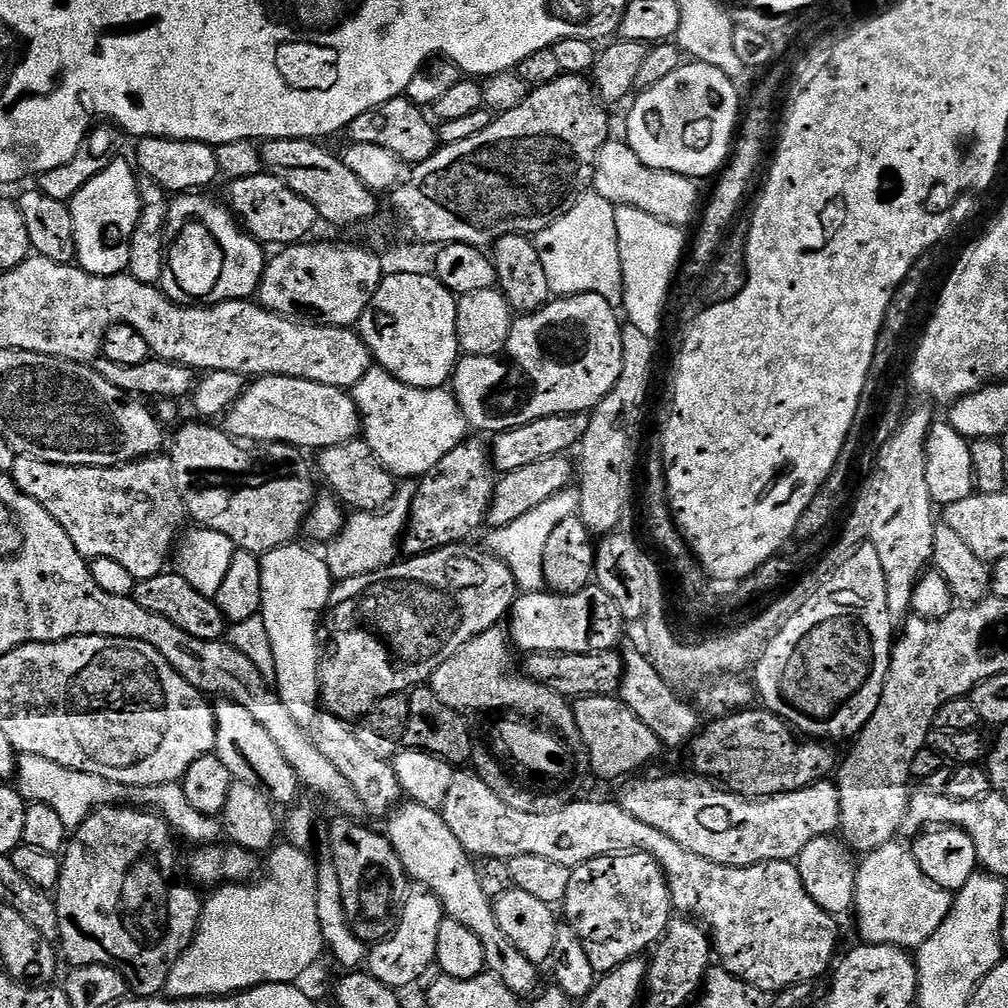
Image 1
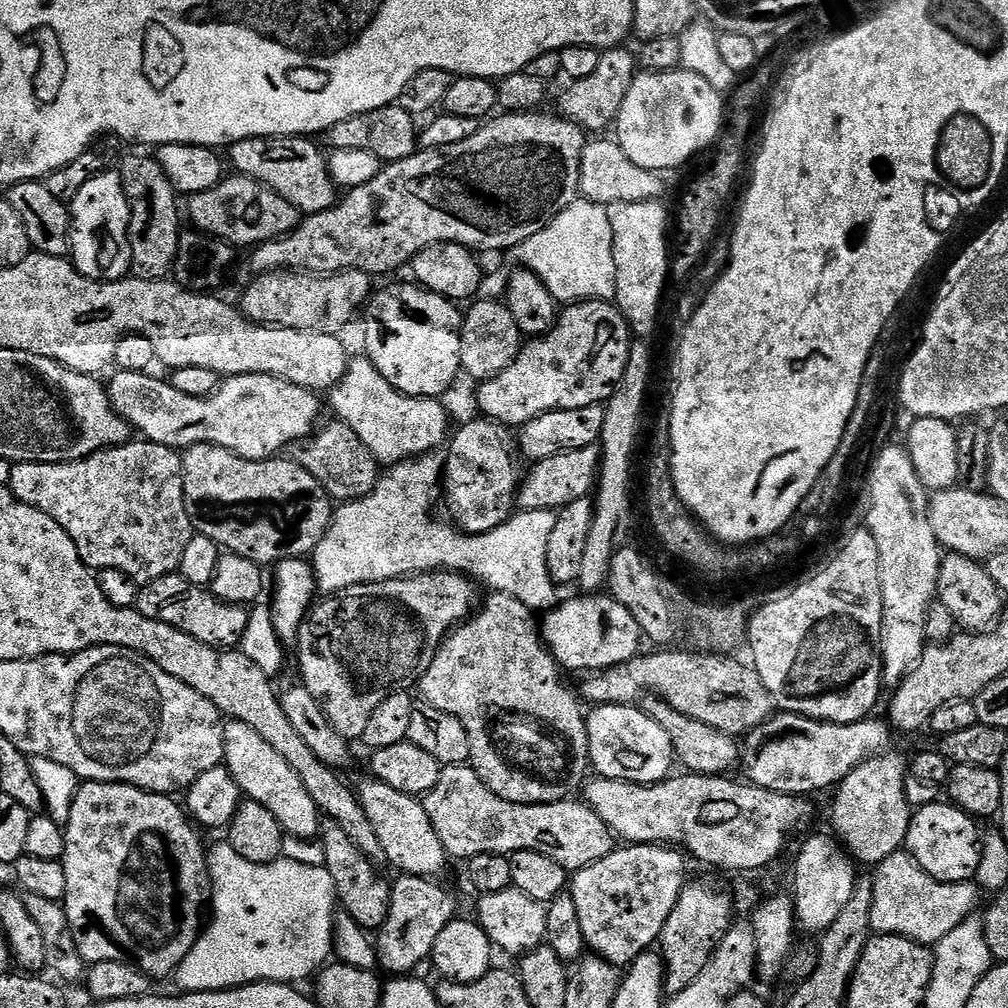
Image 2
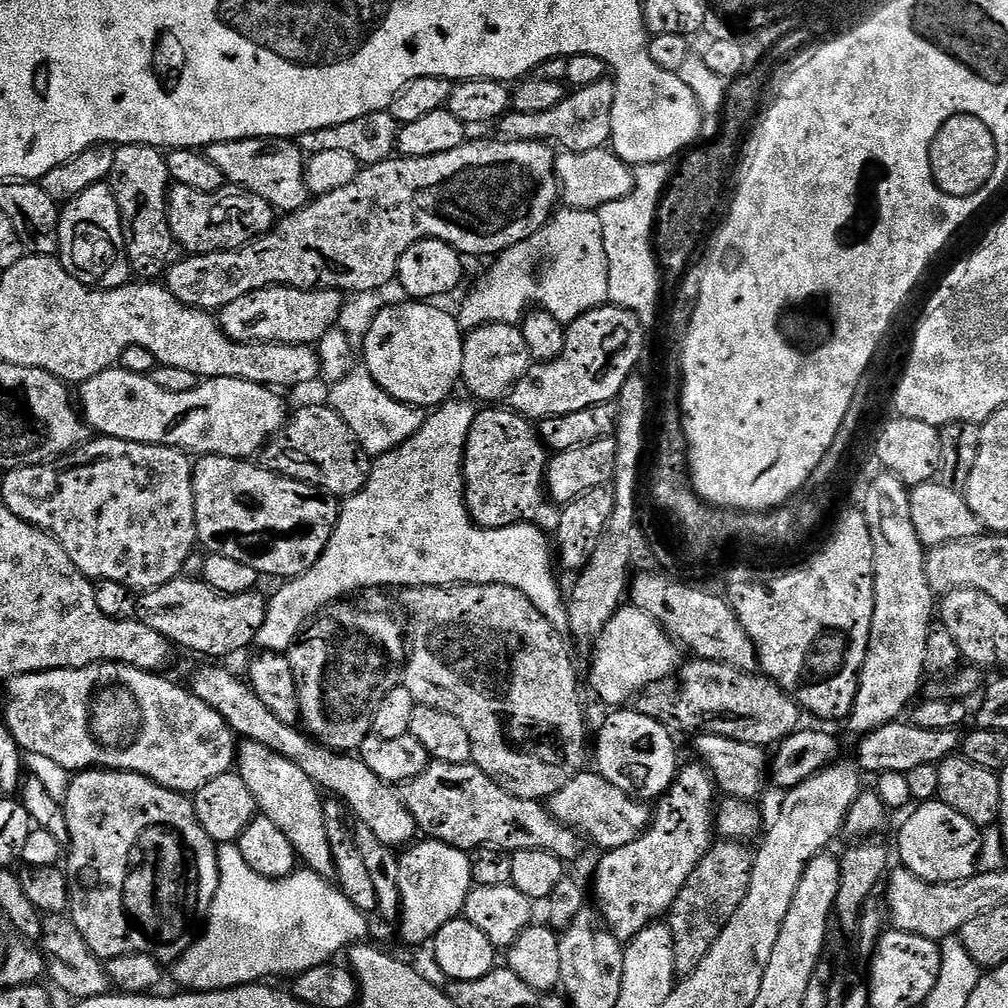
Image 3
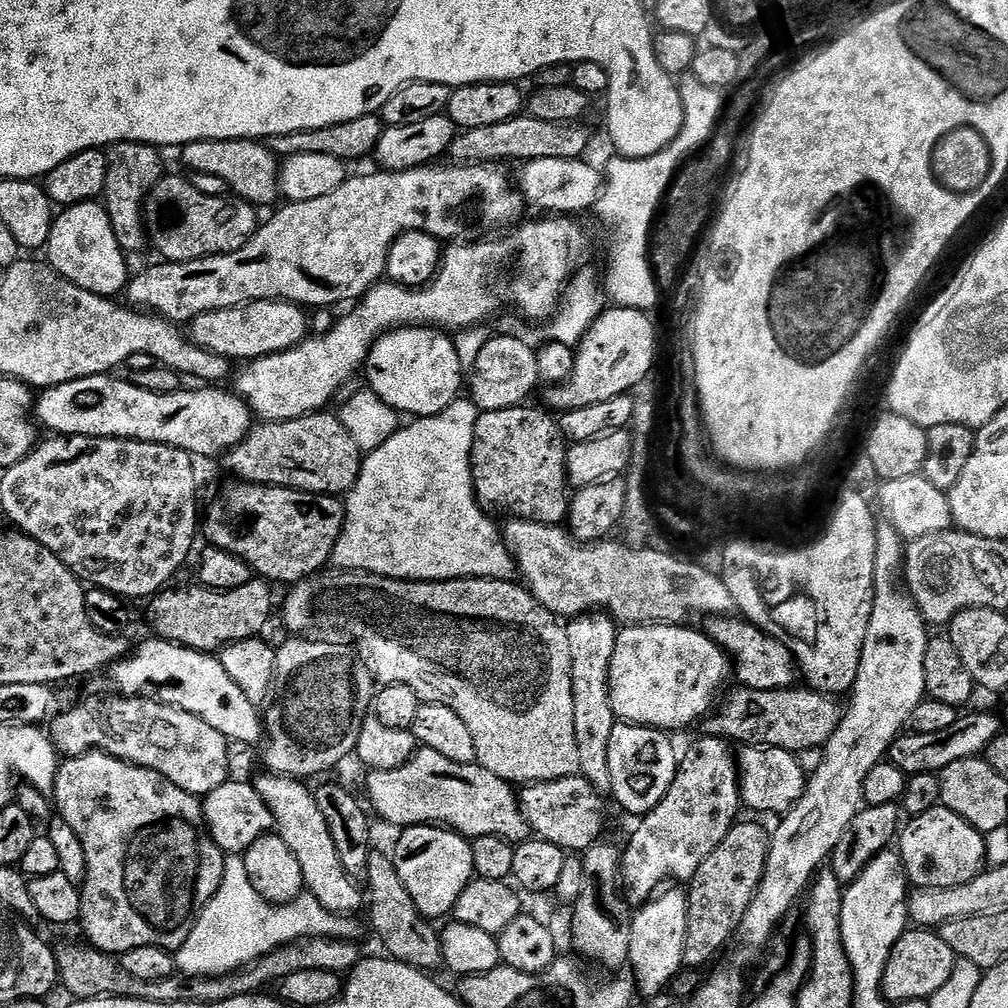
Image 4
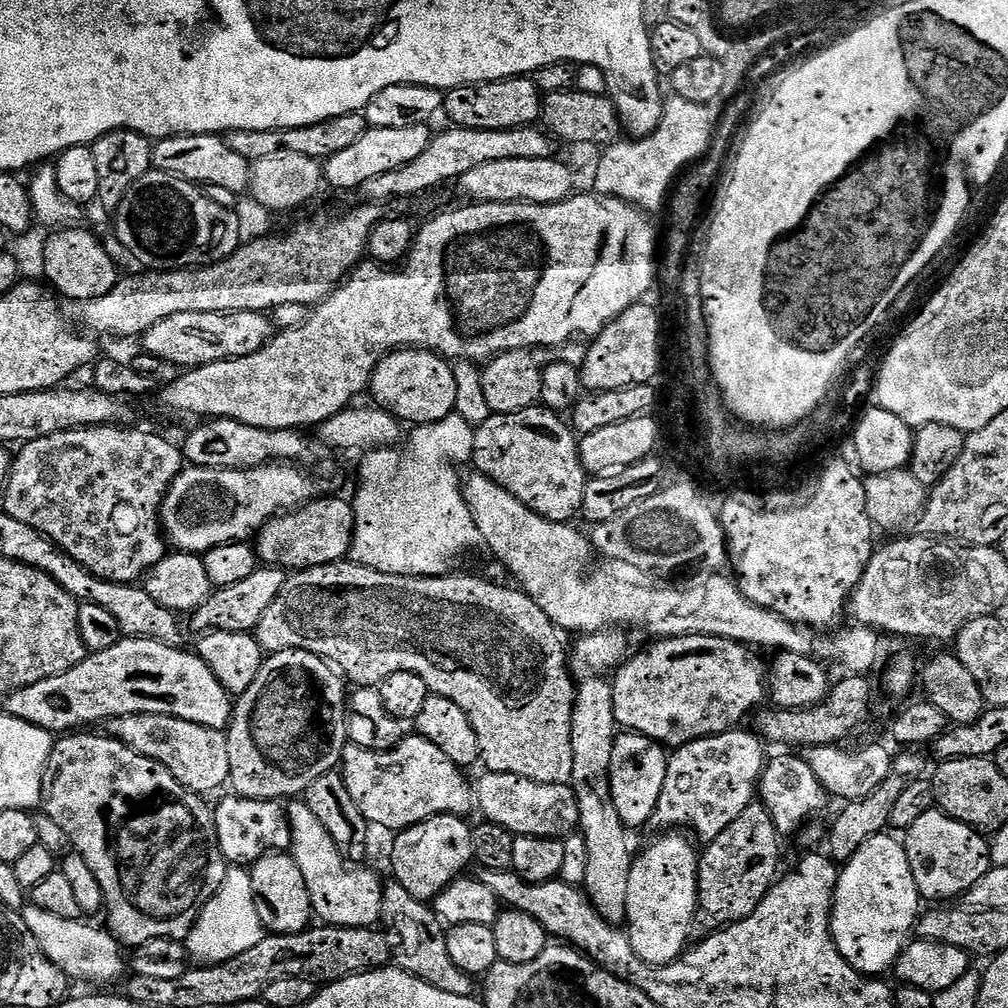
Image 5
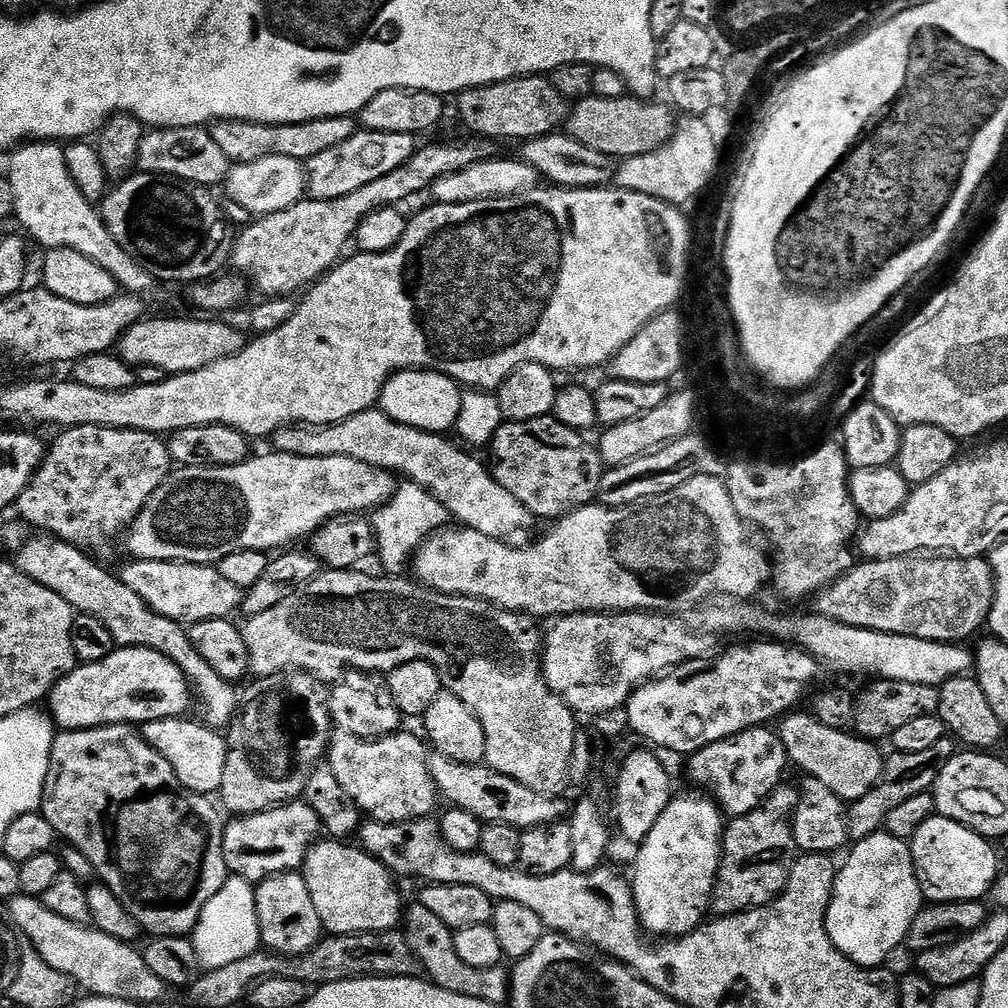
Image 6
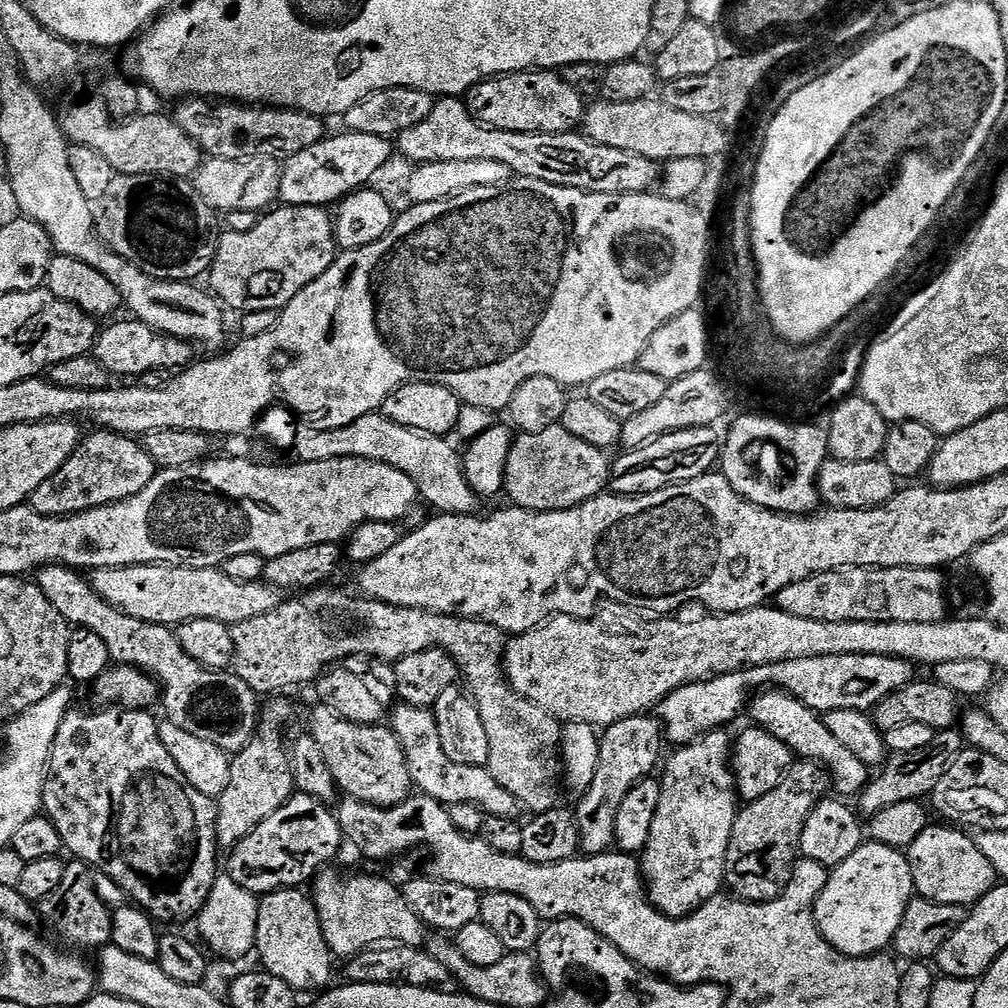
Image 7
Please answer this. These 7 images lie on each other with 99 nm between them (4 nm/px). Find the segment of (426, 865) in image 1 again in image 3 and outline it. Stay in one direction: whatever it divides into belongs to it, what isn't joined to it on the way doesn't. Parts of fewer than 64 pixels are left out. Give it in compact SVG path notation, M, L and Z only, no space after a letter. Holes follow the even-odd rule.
M200 668L192 676L190 690L198 698L202 698L206 706L218 710L218 714L222 714L222 718L237 737L253 740L274 750L274 754L282 754L282 758L294 762L298 770L303 770L306 778L313 780L317 788L343 801L349 813L359 823L374 830L378 842L400 850L417 839L418 829L414 814L406 807L403 795L393 785L378 778L378 774L374 774L374 770L370 770L370 766L366 766L366 762L362 762L359 755L326 748L317 744L299 727L274 718L274 714L270 714L270 710L262 706L262 698L258 698L258 694L254 694L254 690L241 677L240 680L224 668Z

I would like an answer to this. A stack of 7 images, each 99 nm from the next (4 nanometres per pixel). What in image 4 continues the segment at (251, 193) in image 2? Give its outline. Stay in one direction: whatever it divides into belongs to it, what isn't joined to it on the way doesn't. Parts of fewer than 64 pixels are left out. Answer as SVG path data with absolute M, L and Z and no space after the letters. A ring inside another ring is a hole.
M161 175L157 184L152 185L144 205L144 223L148 233L149 245L156 247L157 257L173 264L185 264L191 260L201 260L207 256L221 256L233 252L252 237L258 227L257 209L247 200L225 198L222 196L207 196L192 185L191 179L180 176Z

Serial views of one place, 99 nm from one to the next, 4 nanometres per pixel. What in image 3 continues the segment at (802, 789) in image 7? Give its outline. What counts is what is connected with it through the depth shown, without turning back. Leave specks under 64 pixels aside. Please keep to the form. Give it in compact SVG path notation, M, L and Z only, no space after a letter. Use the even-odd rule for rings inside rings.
M721 839L694 866L694 874L686 878L686 886L682 886L666 920L674 934L674 966L681 977L687 978L698 970L702 958L710 954L710 946L718 942L718 934L722 934L726 922L734 918L734 910L742 906L742 898L746 898L750 886L753 855L747 843Z

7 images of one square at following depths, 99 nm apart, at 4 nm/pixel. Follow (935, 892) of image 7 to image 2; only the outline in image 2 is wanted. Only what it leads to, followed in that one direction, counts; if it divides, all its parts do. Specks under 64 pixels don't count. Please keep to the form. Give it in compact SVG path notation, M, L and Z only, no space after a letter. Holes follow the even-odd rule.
M951 802L927 804L913 811L904 848L912 861L938 882L975 881L983 854L982 828L976 824L973 817Z

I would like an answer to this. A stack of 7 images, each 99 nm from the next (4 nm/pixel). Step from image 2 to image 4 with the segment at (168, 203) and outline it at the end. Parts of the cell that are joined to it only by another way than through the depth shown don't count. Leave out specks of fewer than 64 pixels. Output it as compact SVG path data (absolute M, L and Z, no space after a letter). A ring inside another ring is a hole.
M114 144L107 149L108 165L106 166L106 186L102 203L110 222L114 226L114 234L125 253L140 252L149 247L148 233L144 223L144 205L152 185L157 184L162 175L160 156L150 144Z

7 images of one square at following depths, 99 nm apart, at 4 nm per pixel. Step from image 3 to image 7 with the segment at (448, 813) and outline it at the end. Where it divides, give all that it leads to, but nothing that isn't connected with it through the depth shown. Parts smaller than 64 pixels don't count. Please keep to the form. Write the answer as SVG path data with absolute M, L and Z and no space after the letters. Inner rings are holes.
M317 703L312 712L310 735L330 766L334 774L337 789L344 796L352 796L374 806L393 808L413 795L412 774L408 769L406 754L402 742L398 742L396 733L388 726L374 724L355 724L330 710L330 706Z

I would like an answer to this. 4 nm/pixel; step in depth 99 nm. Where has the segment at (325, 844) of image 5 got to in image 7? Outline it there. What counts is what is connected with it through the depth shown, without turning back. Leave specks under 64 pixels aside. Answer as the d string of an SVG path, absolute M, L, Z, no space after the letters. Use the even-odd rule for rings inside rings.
M324 870L315 877L316 892L314 903L320 921L322 934L333 957L351 958L368 948L387 945L389 942L409 944L411 948L425 943L425 925L421 924L418 914L410 910L403 891L380 876L352 876L343 880L333 870Z

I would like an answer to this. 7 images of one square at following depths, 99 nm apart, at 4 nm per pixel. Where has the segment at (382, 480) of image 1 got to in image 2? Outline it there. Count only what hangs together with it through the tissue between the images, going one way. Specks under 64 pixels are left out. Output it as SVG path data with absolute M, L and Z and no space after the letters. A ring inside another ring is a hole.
M343 422L333 423L317 427L311 436L291 445L290 459L302 466L306 474L314 474L314 478L318 478L318 482L328 491L333 501L357 500L374 490L382 475L382 465L350 426Z

